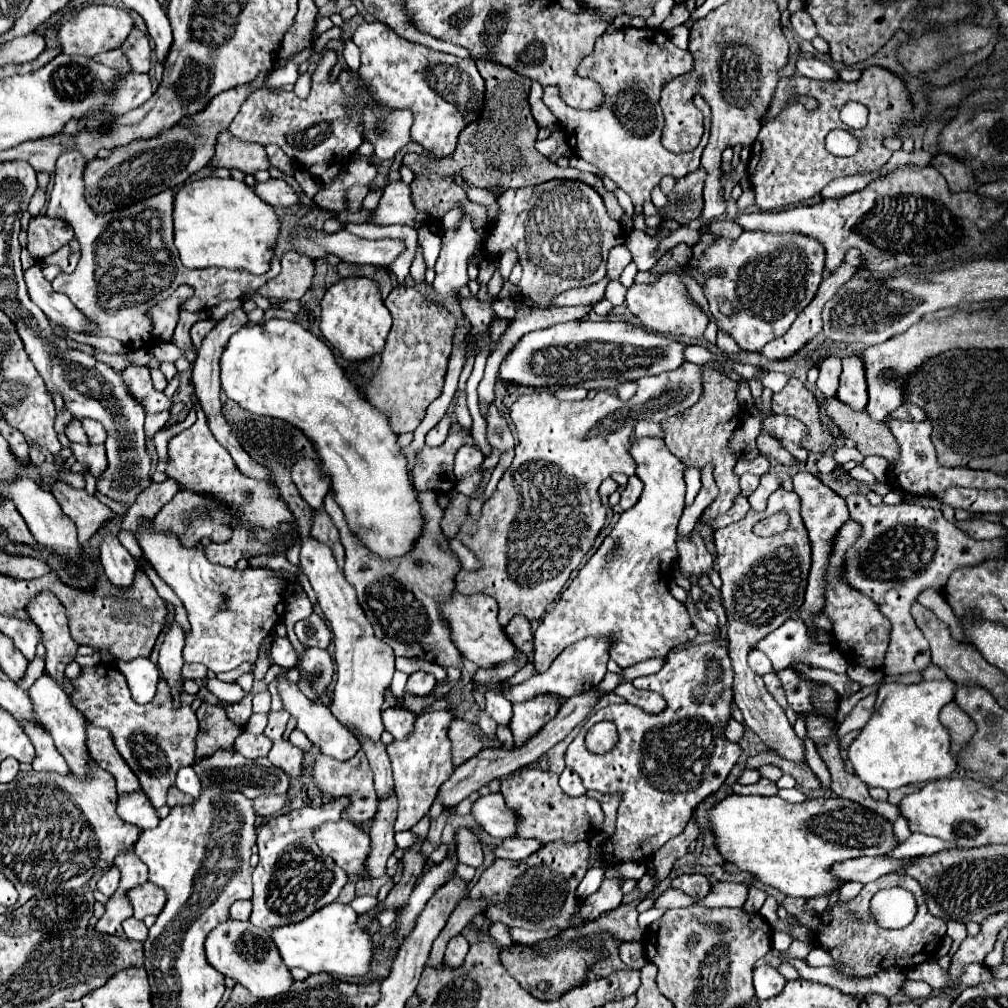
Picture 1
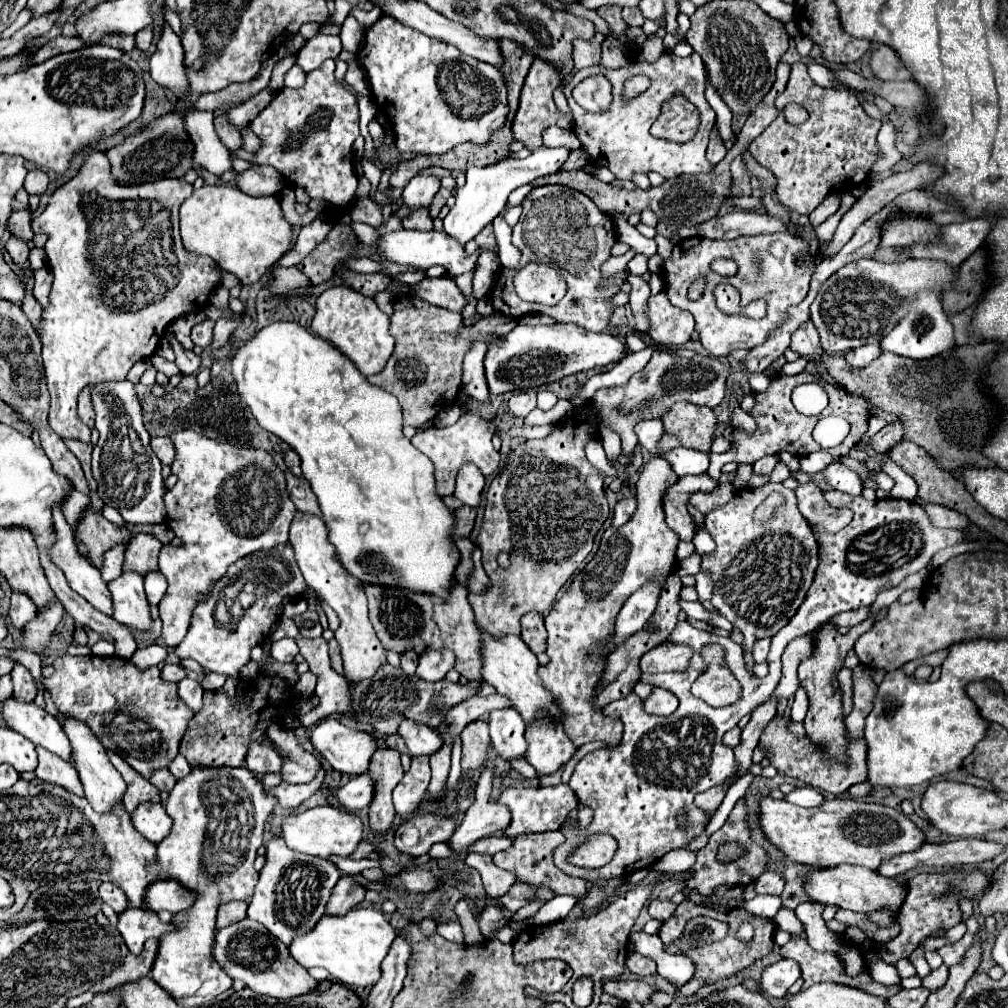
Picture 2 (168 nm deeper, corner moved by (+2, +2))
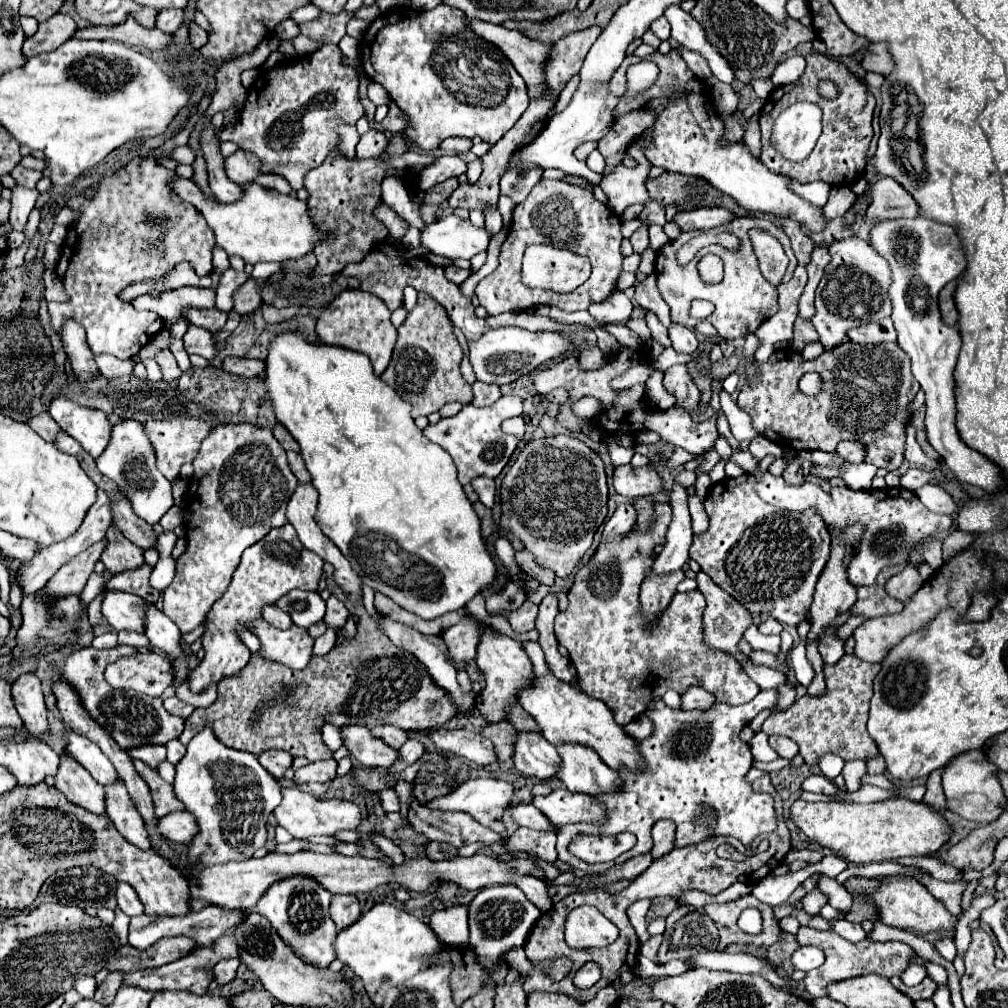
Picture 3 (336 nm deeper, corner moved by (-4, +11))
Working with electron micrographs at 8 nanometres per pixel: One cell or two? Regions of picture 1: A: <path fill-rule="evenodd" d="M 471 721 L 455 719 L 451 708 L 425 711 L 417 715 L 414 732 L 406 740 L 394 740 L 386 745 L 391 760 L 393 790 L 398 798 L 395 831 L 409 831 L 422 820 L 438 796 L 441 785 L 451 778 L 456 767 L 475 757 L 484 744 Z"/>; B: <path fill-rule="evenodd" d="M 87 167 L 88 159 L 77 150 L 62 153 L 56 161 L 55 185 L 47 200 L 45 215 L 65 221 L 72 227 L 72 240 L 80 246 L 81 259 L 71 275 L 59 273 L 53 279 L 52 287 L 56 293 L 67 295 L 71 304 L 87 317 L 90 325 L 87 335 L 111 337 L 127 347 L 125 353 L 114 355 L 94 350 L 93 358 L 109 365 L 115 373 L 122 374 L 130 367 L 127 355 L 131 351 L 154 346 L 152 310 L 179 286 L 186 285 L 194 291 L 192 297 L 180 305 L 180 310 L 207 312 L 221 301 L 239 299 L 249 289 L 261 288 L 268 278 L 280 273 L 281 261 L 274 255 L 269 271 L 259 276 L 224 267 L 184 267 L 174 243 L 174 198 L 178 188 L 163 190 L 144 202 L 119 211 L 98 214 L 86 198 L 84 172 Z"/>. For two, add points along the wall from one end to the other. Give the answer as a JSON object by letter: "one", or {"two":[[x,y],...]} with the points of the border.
{"A":{"two":[[454,718],[449,724],[447,736],[451,743],[452,761],[456,766]]},"B":"one"}

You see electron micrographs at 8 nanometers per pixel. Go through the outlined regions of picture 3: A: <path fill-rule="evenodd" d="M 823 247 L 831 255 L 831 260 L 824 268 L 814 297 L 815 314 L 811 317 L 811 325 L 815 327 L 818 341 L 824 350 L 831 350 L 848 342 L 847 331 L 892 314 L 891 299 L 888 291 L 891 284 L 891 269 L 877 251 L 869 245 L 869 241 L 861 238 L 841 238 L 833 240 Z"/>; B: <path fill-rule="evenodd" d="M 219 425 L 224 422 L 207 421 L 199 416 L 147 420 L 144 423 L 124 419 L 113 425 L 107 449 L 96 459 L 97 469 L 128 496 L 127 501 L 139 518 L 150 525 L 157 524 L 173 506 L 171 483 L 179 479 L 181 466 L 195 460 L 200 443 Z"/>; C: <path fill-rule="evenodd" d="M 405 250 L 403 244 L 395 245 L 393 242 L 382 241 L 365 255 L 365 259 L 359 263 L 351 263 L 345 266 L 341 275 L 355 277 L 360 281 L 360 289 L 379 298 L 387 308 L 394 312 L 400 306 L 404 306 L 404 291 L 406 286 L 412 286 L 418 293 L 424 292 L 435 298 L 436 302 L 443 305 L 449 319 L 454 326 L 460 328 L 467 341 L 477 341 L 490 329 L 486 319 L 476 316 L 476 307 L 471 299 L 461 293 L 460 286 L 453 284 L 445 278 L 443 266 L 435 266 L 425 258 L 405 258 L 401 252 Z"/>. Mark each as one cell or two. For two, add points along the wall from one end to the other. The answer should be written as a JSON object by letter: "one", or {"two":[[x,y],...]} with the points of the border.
{"A":"one","B":{"two":[[143,423],[144,431],[154,452],[156,469],[170,483]]},"C":"one"}

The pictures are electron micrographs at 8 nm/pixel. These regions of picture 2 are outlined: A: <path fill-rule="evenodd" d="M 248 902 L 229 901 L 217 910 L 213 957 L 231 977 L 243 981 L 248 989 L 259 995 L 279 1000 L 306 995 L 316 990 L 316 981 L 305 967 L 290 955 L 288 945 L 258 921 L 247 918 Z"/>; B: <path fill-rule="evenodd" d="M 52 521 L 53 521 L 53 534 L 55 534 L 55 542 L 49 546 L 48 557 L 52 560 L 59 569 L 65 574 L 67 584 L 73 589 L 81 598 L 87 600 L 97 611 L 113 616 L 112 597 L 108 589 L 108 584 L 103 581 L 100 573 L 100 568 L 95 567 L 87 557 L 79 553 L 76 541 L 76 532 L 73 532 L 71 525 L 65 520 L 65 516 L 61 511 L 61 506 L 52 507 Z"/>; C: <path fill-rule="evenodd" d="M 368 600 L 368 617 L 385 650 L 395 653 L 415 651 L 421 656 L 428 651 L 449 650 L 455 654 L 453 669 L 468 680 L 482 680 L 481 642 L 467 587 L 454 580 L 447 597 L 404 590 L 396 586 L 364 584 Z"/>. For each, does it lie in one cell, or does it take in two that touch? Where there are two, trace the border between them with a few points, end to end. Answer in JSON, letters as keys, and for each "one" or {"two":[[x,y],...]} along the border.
{"A":{"two":[[246,918],[231,924],[216,929]]},"B":"one","C":"one"}

